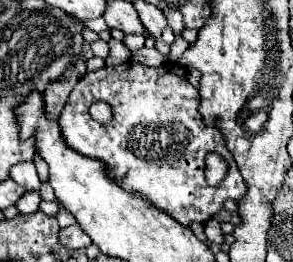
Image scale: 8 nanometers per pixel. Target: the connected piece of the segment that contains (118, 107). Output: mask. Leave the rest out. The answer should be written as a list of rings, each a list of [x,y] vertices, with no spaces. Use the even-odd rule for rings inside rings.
[[[129,61],[119,67],[103,67],[99,71],[83,75],[73,87],[67,105],[63,107],[63,113],[59,117],[59,129],[67,147],[81,155],[103,161],[107,167],[107,175],[111,179],[115,177],[125,191],[139,193],[147,203],[165,211],[177,223],[189,227],[195,221],[209,221],[227,199],[241,201],[247,193],[247,181],[241,177],[233,155],[227,151],[221,131],[207,127],[197,107],[199,91],[187,81],[187,71],[183,67],[175,63],[163,67],[143,67],[135,61]],[[97,101],[105,101],[111,105],[113,117],[107,123],[99,123],[89,115],[89,107]],[[209,153],[221,155],[229,165],[225,179],[215,187],[205,181],[205,157]]]

